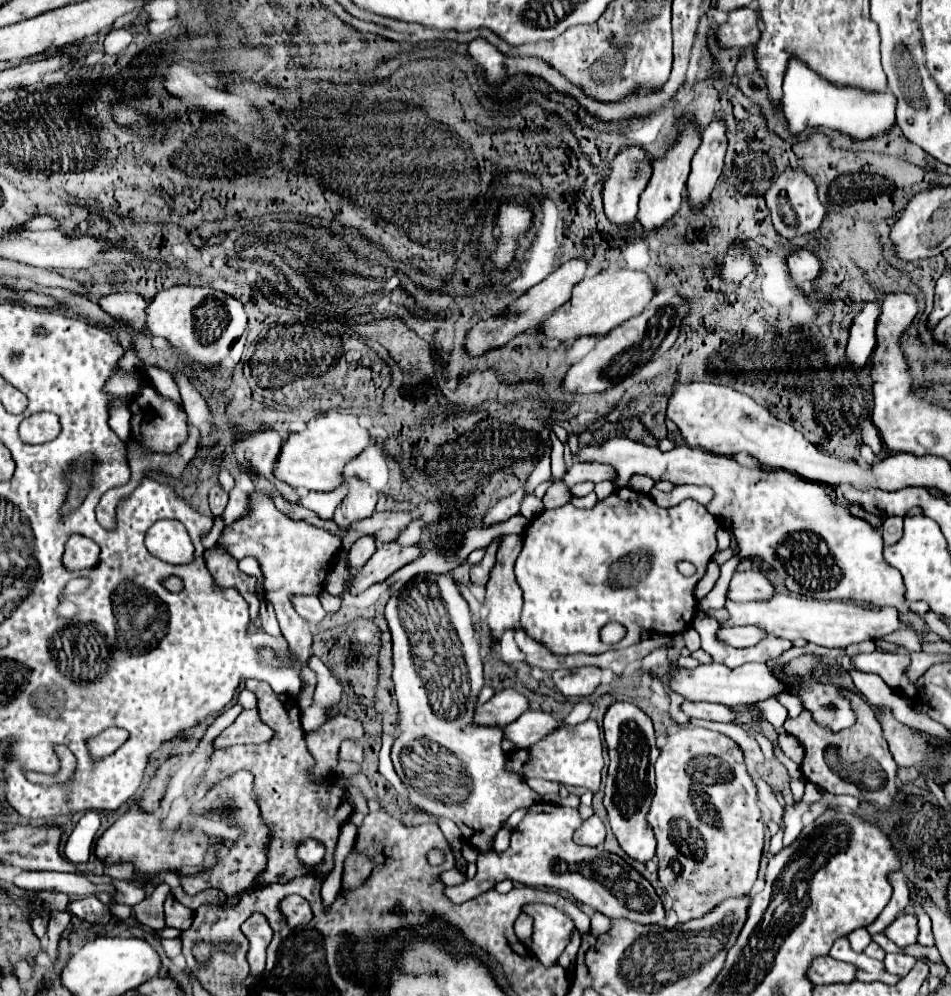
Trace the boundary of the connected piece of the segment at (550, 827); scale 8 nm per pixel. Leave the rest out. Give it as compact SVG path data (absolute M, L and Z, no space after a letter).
M535 802L527 808L527 814L511 834L511 846L505 852L479 852L477 876L459 886L447 886L443 894L453 904L463 904L497 882L509 878L525 886L549 886L559 888L575 896L581 904L593 906L609 918L629 918L641 924L659 924L665 918L663 904L653 886L623 858L605 852L601 848L577 846L573 842L573 830L581 824L577 808L565 808L551 802Z

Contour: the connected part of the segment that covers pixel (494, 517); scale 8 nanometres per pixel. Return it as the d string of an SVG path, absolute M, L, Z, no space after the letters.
M517 490L511 498L503 498L499 500L485 516L485 524L493 524L493 522L503 522L513 514L519 514L519 502L523 498L523 490Z

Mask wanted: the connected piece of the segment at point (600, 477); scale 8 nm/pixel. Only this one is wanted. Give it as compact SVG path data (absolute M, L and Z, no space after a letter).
M577 460L569 470L567 470L567 476L565 476L565 482L569 486L577 484L577 482L585 482L585 480L591 480L591 482L603 482L603 480L611 480L611 482L617 482L617 470L609 464L601 464L601 462L581 462Z

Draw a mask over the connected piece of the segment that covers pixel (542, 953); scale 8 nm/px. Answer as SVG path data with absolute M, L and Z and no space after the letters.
M525 904L522 911L533 918L532 954L544 966L557 963L571 940L571 932L575 928L573 920L547 904Z

